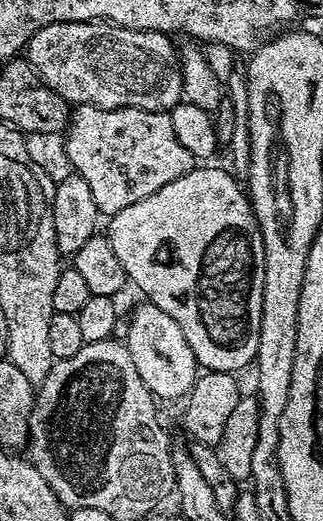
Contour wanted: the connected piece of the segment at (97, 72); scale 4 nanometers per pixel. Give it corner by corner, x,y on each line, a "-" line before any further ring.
106,20
98,22
58,22
41,28
34,36
27,41
25,57
31,67
39,75
39,79
46,84
57,96
61,96
69,104
86,104
88,106
100,106
106,110
117,108
141,108
142,110
162,110
169,112
175,105
183,101
183,81
181,80
181,68
179,67
179,55
177,46
174,46
172,39
159,30
130,30
124,26
118,26

